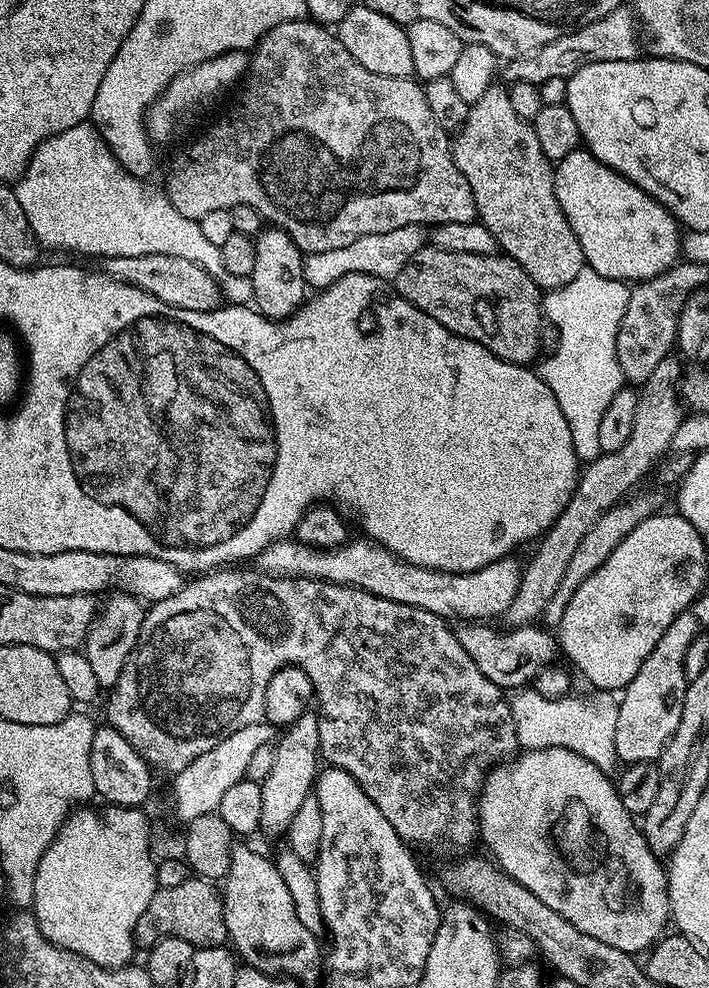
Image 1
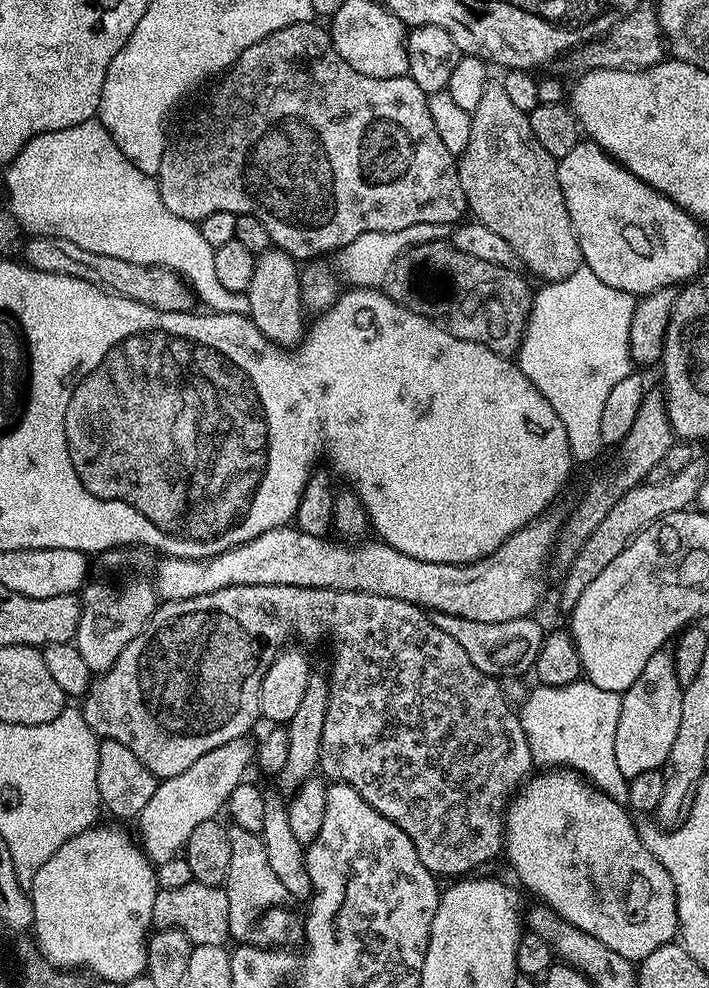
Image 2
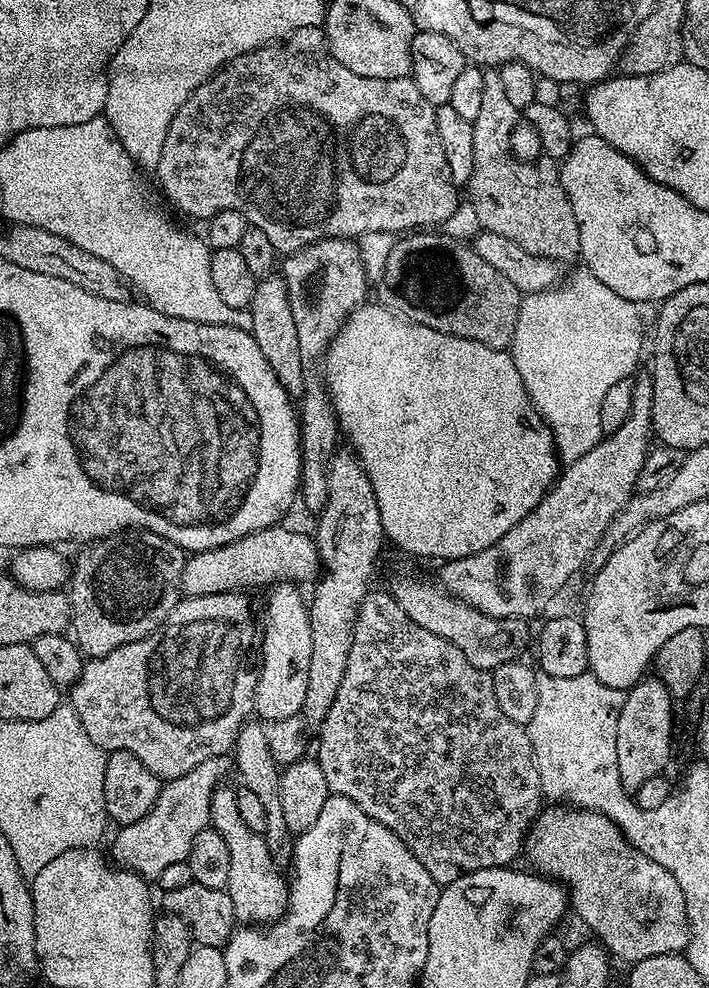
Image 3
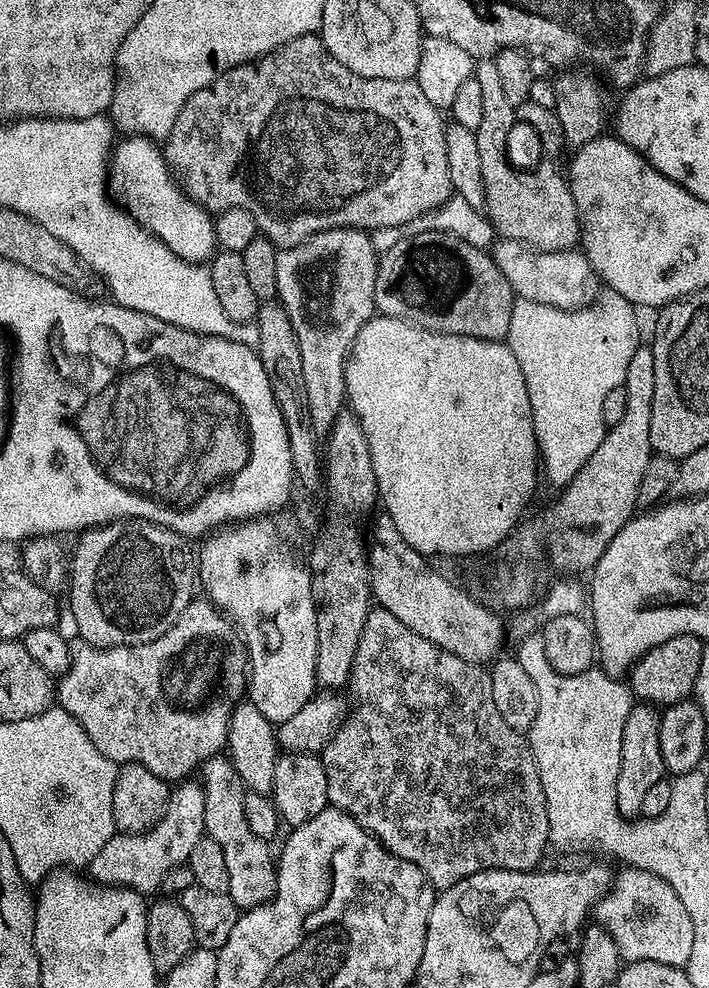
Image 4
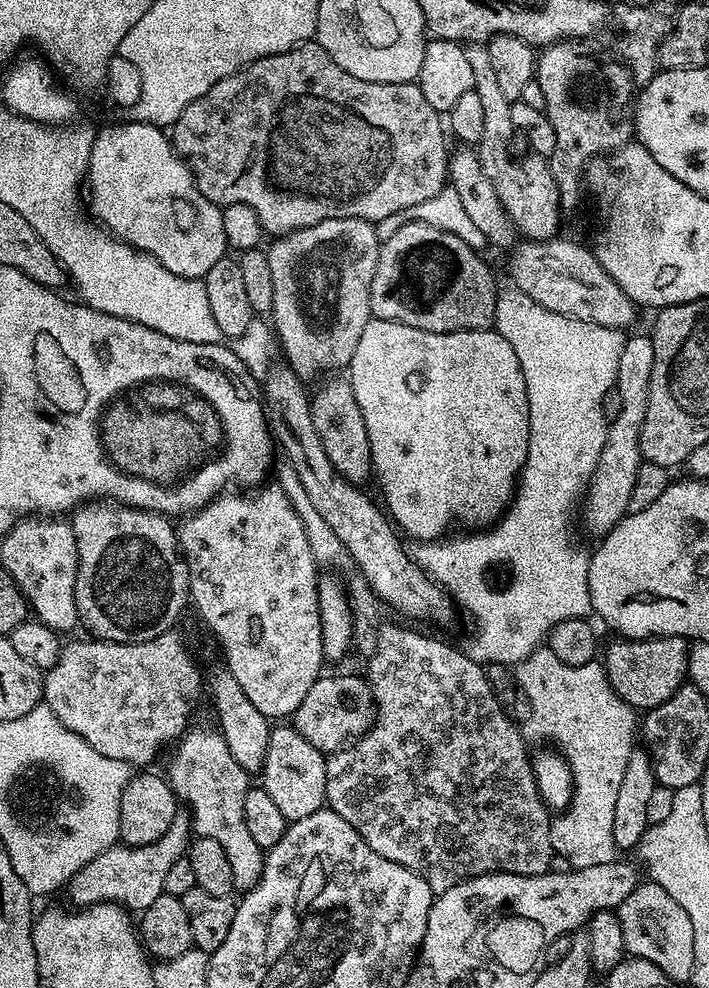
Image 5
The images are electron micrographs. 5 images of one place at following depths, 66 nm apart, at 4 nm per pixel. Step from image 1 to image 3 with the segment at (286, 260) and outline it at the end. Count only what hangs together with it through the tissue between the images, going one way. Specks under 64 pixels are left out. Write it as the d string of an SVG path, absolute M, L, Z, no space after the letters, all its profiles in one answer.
M273 274L257 279L250 311L250 331L254 342L258 342L262 358L266 358L266 362L278 378L278 382L282 382L288 395L293 398L299 397L304 391L306 365L302 358L302 350L298 350L298 329L294 327L294 314L290 314L290 294L286 294L283 275Z

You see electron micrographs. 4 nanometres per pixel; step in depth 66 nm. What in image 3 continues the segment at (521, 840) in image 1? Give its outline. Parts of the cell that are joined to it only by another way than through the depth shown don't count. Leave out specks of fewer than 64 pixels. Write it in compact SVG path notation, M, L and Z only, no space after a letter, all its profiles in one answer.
M573 806L548 807L537 816L526 837L526 857L539 875L563 885L571 911L576 911L577 918L596 935L593 937L615 959L617 956L627 962L658 954L683 953L688 947L688 915L682 886L674 882L674 874L629 844L623 830L601 813Z

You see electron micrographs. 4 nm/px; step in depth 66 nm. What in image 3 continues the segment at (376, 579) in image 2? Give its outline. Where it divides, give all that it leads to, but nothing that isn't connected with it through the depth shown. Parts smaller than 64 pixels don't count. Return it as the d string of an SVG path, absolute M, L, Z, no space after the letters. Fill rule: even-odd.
M637 375L632 380L632 405L630 414L614 430L603 438L597 439L594 450L586 450L582 458L571 461L557 475L556 483L549 488L547 494L518 522L518 526L506 530L494 546L486 546L478 554L470 554L466 558L445 560L439 565L438 583L445 592L449 592L457 600L466 602L466 606L474 606L487 616L494 618L529 618L539 612L549 611L548 603L568 584L568 579L581 567L587 565L593 550L598 546L602 534L606 534L606 526L614 522L618 510L626 506L626 502L636 492L638 470L642 470L642 462L648 456L652 431L652 407L654 406L654 382L651 375ZM273 526L263 528L254 534L246 534L226 546L218 546L214 550L205 552L193 552L185 559L184 569L180 575L180 587L185 597L209 596L219 592L235 592L237 590L249 590L258 588L262 584L271 586L291 582L297 586L304 586L304 583L315 581L322 569L320 566L320 555L316 549L316 541L311 535L304 532L295 532L292 528L285 526Z

